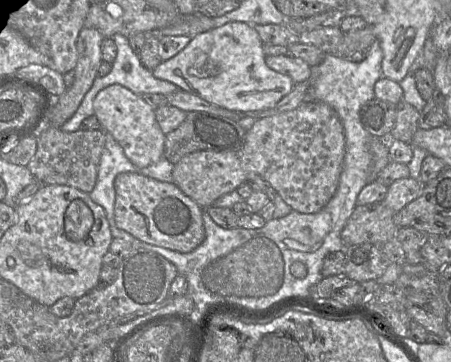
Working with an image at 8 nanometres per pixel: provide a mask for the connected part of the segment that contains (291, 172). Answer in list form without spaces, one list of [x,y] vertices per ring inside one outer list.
[[[320,101],[303,102],[296,109],[257,119],[246,131],[245,143],[239,151],[198,151],[174,164],[172,182],[202,209],[207,209],[222,195],[246,182],[249,173],[261,176],[288,204],[300,213],[320,211],[335,194],[346,153],[345,135],[337,113]]]

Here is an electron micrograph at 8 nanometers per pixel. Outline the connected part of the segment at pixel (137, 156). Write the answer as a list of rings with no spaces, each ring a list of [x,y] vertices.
[[[120,84],[102,89],[94,99],[94,114],[101,129],[113,136],[126,157],[138,168],[148,167],[164,157],[165,134],[155,116],[155,110],[142,98]]]

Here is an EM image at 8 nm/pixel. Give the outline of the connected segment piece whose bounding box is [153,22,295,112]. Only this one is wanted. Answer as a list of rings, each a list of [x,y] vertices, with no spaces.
[[[228,22],[191,38],[189,44],[177,55],[162,61],[154,69],[153,75],[157,79],[175,84],[184,91],[233,112],[262,111],[272,108],[295,85],[289,76],[270,69],[265,63],[265,58],[263,43],[254,26],[242,22]]]

